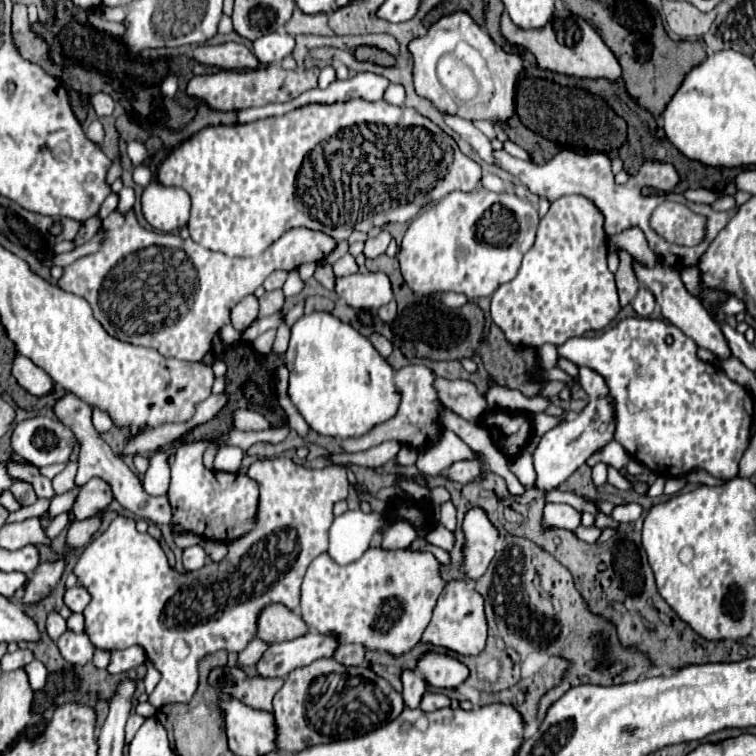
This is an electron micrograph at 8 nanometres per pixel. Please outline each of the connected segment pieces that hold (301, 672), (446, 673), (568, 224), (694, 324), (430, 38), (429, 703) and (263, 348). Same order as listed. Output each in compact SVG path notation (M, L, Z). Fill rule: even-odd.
M319 659L291 671L283 689L275 695L273 715L279 725L279 749L283 753L299 753L311 745L365 735L397 719L403 709L403 695L369 669L345 667L335 659Z
M427 653L417 669L423 673L427 683L439 689L455 689L461 683L469 679L469 669L461 661L449 657L449 655L437 655L437 653Z
M567 195L551 203L549 213L541 219L533 247L525 253L517 277L501 285L491 299L491 317L513 345L541 347L543 343L563 345L571 337L581 337L587 331L605 329L619 313L615 277L607 269L607 237L603 231L603 215L579 195Z
M633 259L633 271L635 271L639 283L645 285L645 287L655 295L655 301L657 301L657 305L661 307L663 317L665 317L671 325L679 327L679 329L681 329L687 337L691 337L699 347L705 347L705 349L713 351L713 353L719 355L719 357L729 357L729 355L731 355L731 351L727 349L727 341L723 341L723 333L721 333L719 325L709 317L709 313L703 309L701 301L687 291L687 287L683 285L683 281L681 281L677 269L671 269L669 265L663 265L663 263L657 263L655 267L647 267L647 265L643 265L641 261Z
M453 13L439 19L425 37L411 41L409 51L413 55L413 81L421 97L429 99L435 109L457 115L469 121L487 119L493 123L507 123L515 115L515 89L523 63L517 55L505 53L493 43L489 33L479 27L467 13ZM439 65L461 67L461 79L447 81L439 73ZM455 91L467 91L467 103L457 101Z
M425 693L423 701L421 701L423 711L437 711L437 709L443 709L449 705L451 705L451 699L443 693Z
M269 329L269 331L265 331L263 335L259 335L259 337L252 341L252 345L259 353L267 354L271 351L271 347L273 347L273 341L275 341L275 329Z

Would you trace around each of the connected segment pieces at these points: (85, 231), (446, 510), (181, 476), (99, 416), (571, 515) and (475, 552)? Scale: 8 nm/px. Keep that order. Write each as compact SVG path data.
M99 217L87 219L87 221L81 225L81 231L77 233L75 243L77 243L77 245L83 245L85 241L89 241L89 239L99 231L99 227L101 227L101 219L99 219Z
M451 501L441 505L441 523L447 529L457 529L457 509L455 509L455 505Z
M197 441L181 445L175 453L175 461L171 465L171 487L167 493L173 507L173 525L177 531L191 531L201 539L233 541L251 529L259 485L255 485L245 471L209 471L201 461L201 449L203 441Z
M93 409L93 425L95 425L95 429L97 429L99 433L105 433L105 431L111 429L113 421L111 421L111 417L109 417L105 411Z
M547 503L543 507L543 517L541 517L541 527L543 529L567 529L567 531L573 531L579 525L581 525L581 513L577 509L573 509L571 505Z
M471 509L465 515L461 529L465 531L465 539L467 539L467 549L465 549L467 577L479 579L485 573L489 561L493 559L497 529L491 525L483 509Z

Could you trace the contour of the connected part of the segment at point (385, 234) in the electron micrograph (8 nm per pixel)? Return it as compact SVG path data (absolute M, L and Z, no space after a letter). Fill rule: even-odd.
M383 229L377 237L373 237L373 239L367 239L365 241L365 257L367 259L375 259L375 257L379 257L379 255L383 255L385 253L385 249L389 247L389 243L391 243L391 233L387 231L387 229Z

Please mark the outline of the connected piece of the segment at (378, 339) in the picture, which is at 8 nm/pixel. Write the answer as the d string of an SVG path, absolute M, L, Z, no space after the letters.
M373 333L373 335L369 337L369 341L373 343L373 347L375 347L383 357L389 357L389 355L391 355L393 345L391 345L391 341L389 341L389 339L385 339L381 333Z

